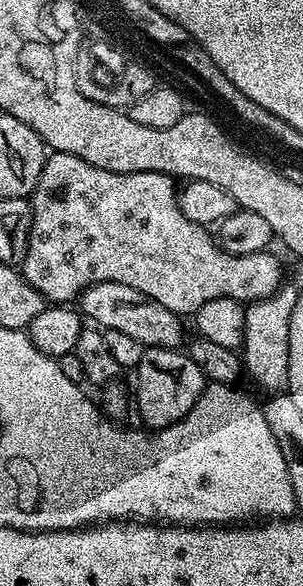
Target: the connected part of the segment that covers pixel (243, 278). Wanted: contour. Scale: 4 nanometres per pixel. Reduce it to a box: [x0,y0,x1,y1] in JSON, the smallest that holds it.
[19,151,283,317]

